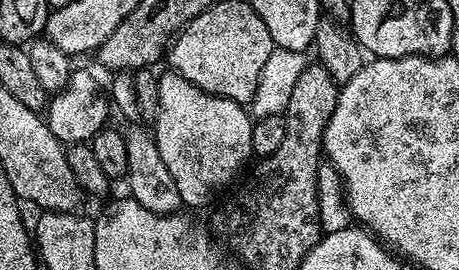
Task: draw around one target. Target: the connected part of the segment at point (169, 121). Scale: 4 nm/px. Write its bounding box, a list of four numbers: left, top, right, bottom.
[152,73,254,208]

